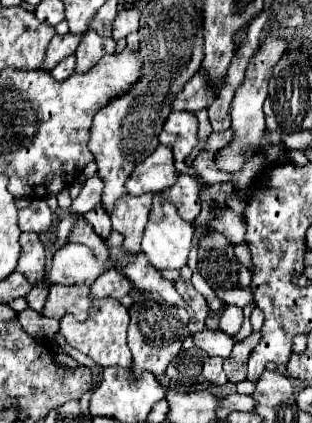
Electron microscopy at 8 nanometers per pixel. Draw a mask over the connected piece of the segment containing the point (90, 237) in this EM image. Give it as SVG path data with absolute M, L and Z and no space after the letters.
M82 215L78 217L76 225L72 227L72 231L70 231L70 235L68 235L68 241L70 241L70 243L82 243L82 245L90 247L92 253L94 253L100 261L106 261L106 259L110 257L110 255L108 255L108 249L106 249L106 245L104 245L104 239L96 235L96 231L92 229L92 225L90 225Z

